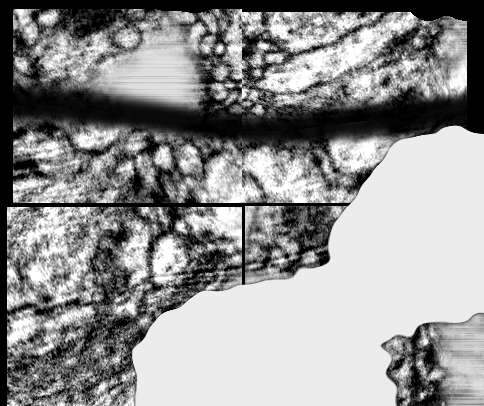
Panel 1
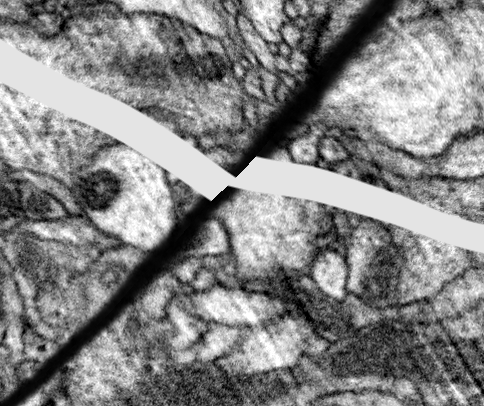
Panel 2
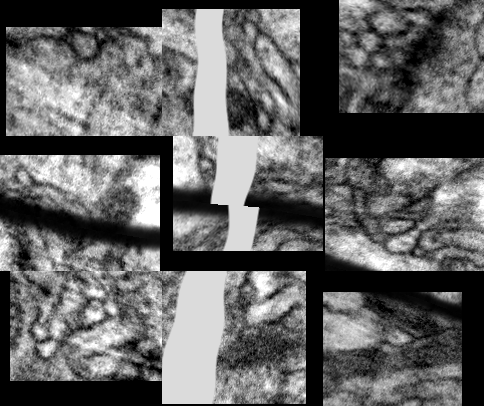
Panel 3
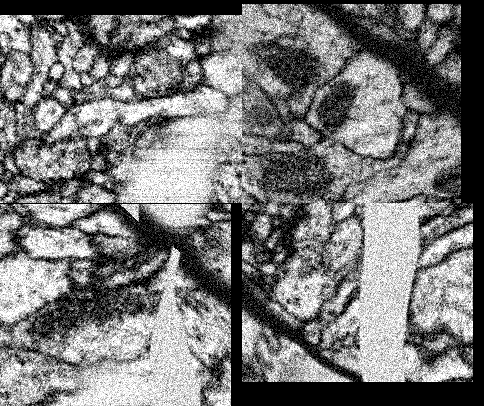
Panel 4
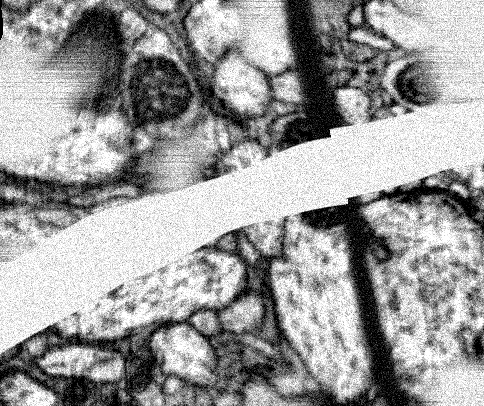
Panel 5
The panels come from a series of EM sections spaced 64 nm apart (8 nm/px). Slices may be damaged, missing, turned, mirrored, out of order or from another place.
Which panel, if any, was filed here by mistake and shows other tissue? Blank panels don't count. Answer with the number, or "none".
5

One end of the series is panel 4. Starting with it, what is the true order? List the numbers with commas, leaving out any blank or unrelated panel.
4, 3, 2, 1

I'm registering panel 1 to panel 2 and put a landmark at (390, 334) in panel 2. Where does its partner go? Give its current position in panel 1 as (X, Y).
(106, 330)

